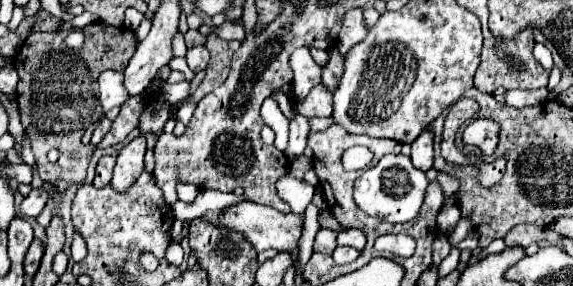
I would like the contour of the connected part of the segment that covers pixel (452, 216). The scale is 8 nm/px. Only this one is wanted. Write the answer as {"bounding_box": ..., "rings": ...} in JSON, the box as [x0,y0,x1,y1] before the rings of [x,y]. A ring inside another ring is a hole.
{"bounding_box":[438,207,460,231],"rings":[[[444,207],[438,213],[438,229],[446,231],[448,227],[454,227],[460,221],[460,209],[458,207]]]}

